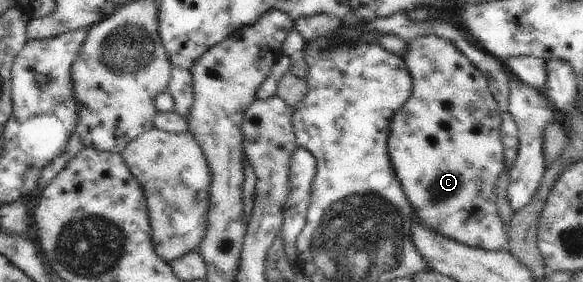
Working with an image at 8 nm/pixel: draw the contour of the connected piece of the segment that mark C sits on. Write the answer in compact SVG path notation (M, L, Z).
M431 34L428 36L421 35L419 38L410 40L408 48L402 57L412 77L412 92L409 99L403 104L403 107L392 117L390 123L390 134L388 137L388 152L390 155L391 165L394 167L395 175L401 182L403 191L409 200L409 203L416 211L417 217L430 230L436 231L445 237L457 240L474 248L483 248L486 250L503 250L507 249L509 243L508 229L503 228L501 217L497 214L497 194L495 185L499 175L503 173L506 165L504 164L504 145L500 125L502 119L498 111L498 103L488 91L488 81L469 58L457 49L452 41L443 39L441 36Z

